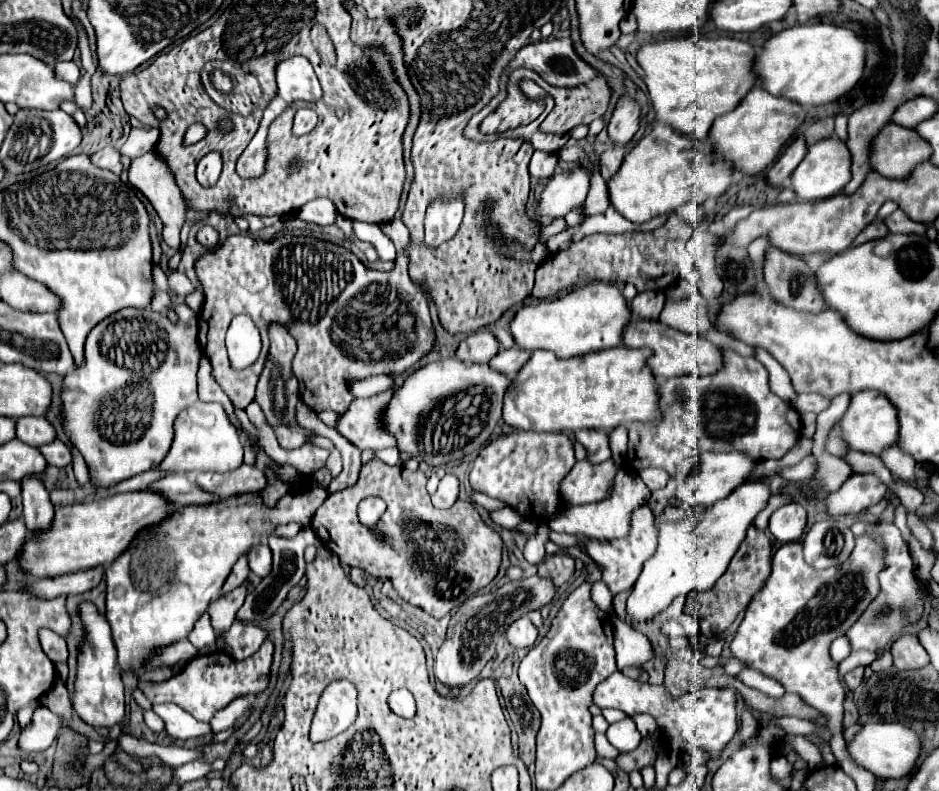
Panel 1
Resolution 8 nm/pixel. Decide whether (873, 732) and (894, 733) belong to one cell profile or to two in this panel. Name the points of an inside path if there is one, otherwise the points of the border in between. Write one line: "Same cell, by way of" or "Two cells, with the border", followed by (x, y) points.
Same cell, by way of (883, 733)

